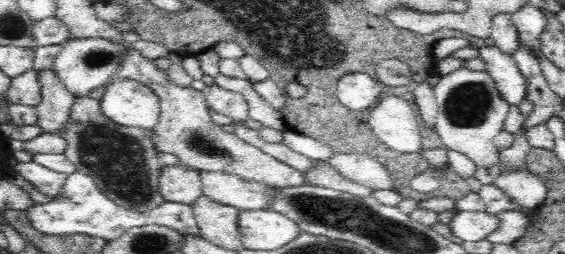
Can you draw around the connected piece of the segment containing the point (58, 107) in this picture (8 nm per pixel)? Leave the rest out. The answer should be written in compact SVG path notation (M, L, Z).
M53 69L38 72L42 99L36 106L37 124L44 134L59 134L66 125L70 111L77 98L63 85Z

